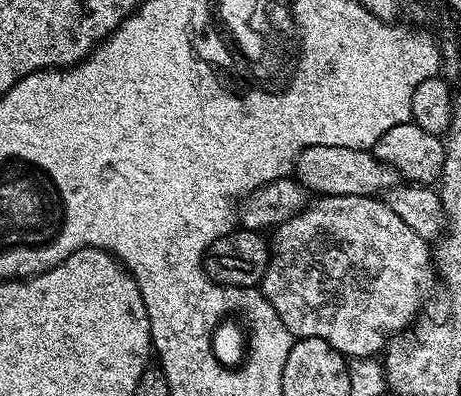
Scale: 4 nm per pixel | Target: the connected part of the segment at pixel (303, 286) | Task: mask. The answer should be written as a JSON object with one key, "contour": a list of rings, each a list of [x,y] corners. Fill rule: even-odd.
{"contour":[[[323,195],[300,213],[272,228],[269,264],[259,289],[297,339],[319,337],[350,360],[380,356],[394,335],[418,322],[425,298],[438,282],[430,244],[405,224],[388,203],[374,196]]]}

